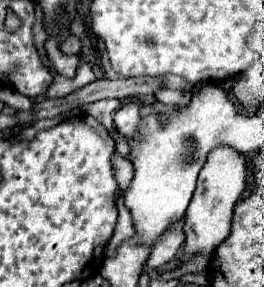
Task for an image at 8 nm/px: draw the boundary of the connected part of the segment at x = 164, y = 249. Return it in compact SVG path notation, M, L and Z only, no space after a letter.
M179 221L173 231L165 233L165 235L159 239L159 243L155 245L155 249L153 249L153 253L151 253L149 261L147 261L147 267L149 267L149 269L157 269L157 267L169 263L169 261L175 257L177 249L179 249L181 243L183 243L183 229L181 229L181 227L183 227L183 221Z

